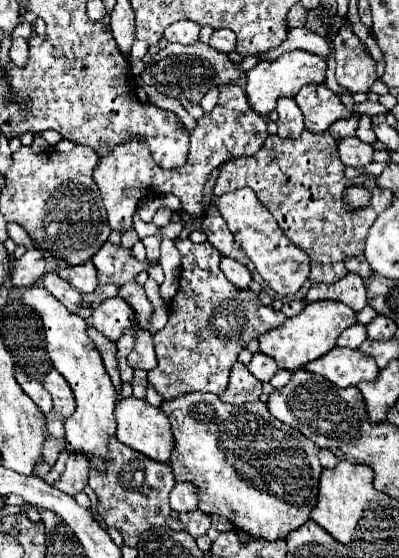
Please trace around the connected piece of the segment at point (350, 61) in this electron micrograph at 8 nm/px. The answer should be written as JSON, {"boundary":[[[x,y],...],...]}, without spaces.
{"boundary":[[[346,22],[336,36],[332,36],[336,48],[336,80],[348,92],[368,92],[378,80],[376,62],[364,52],[360,38],[352,32],[352,24]]]}

